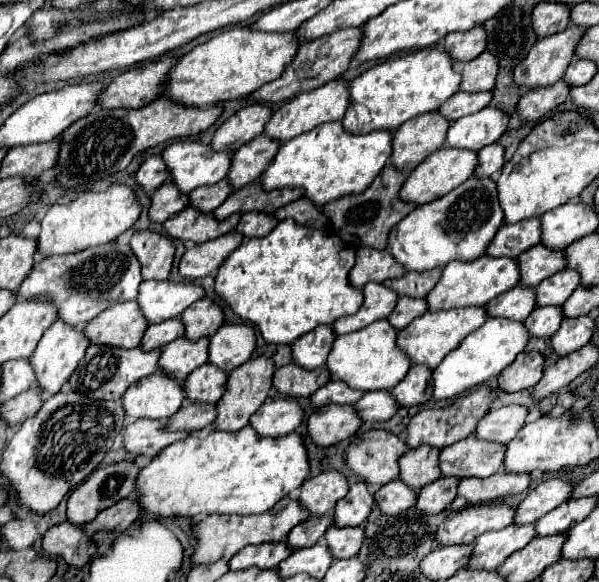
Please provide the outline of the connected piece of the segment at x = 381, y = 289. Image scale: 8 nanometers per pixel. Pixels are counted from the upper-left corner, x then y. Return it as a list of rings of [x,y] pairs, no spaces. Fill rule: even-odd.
[[[377,282],[365,284],[363,294],[365,294],[365,302],[357,314],[343,316],[337,322],[333,322],[333,328],[339,336],[361,330],[361,328],[369,326],[371,322],[387,318],[399,300],[399,294],[395,290],[391,290],[383,284],[377,284]]]

